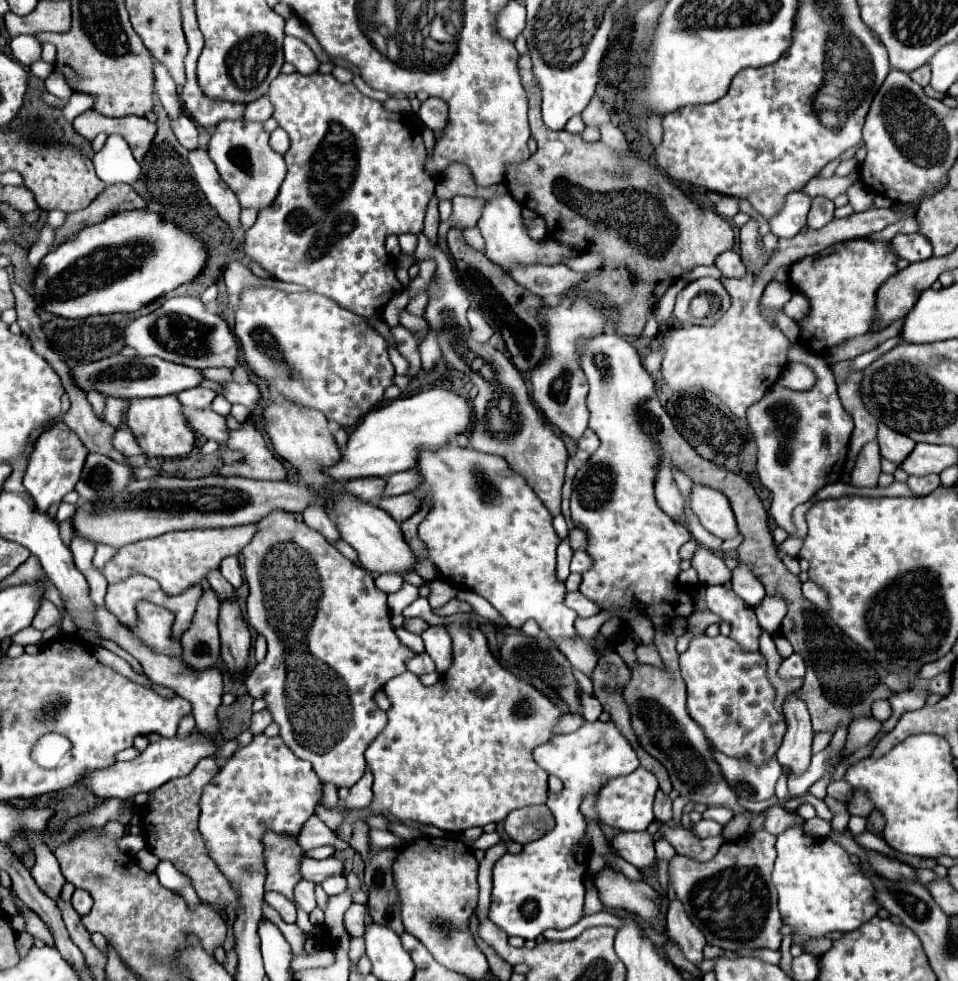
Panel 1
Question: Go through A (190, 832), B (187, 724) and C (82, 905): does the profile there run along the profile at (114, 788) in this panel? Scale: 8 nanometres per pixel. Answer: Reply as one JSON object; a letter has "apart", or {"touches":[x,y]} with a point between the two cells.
{"A":{"touches":[182,775]},"B":{"touches":[184,737]},"C":"apart"}

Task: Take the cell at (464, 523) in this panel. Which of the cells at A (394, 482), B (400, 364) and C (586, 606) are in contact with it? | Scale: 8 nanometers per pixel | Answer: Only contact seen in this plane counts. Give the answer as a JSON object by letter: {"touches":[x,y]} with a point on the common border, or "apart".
{"A":{"touches":[418,480]},"B":"apart","C":{"touches":[568,605]}}

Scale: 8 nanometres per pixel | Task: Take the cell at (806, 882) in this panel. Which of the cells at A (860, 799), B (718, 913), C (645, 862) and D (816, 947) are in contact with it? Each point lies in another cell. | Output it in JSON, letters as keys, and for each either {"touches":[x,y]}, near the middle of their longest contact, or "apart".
{"A":"apart","B":{"touches":[773,882]},"C":"apart","D":{"touches":[814,939]}}

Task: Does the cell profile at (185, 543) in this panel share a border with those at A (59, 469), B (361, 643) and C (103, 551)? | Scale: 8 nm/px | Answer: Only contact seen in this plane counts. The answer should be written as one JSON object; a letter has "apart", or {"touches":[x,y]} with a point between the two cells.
{"A":"apart","B":{"touches":[250,539]},"C":{"touches":[109,558]}}

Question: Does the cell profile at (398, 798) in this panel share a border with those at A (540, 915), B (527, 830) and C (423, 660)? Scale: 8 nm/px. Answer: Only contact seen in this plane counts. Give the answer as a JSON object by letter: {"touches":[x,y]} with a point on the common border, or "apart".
{"A":{"touches":[536,761]},"B":{"touches":[522,807]},"C":{"touches":[413,672]}}

